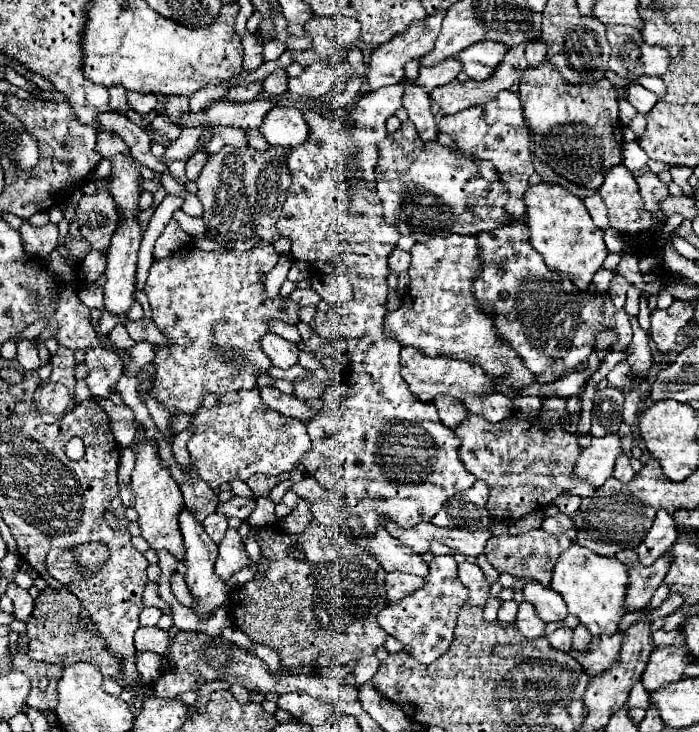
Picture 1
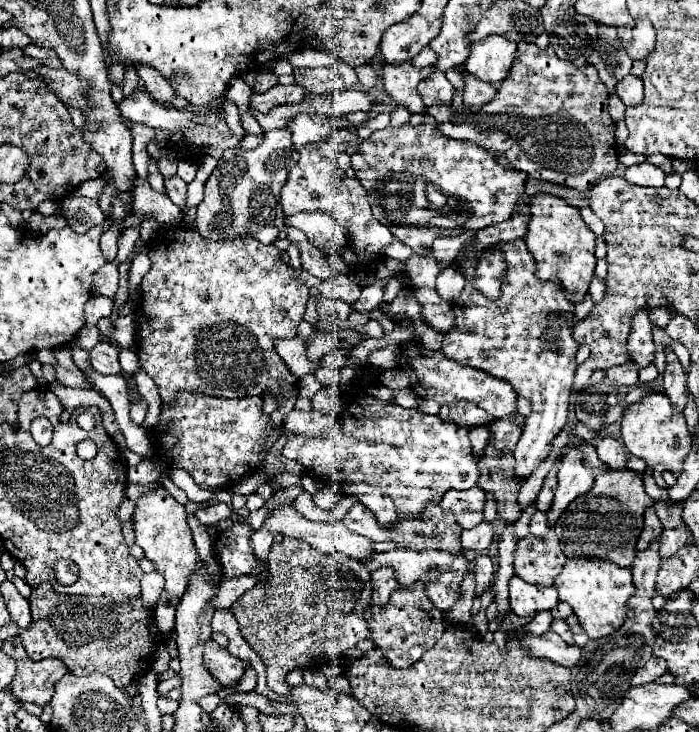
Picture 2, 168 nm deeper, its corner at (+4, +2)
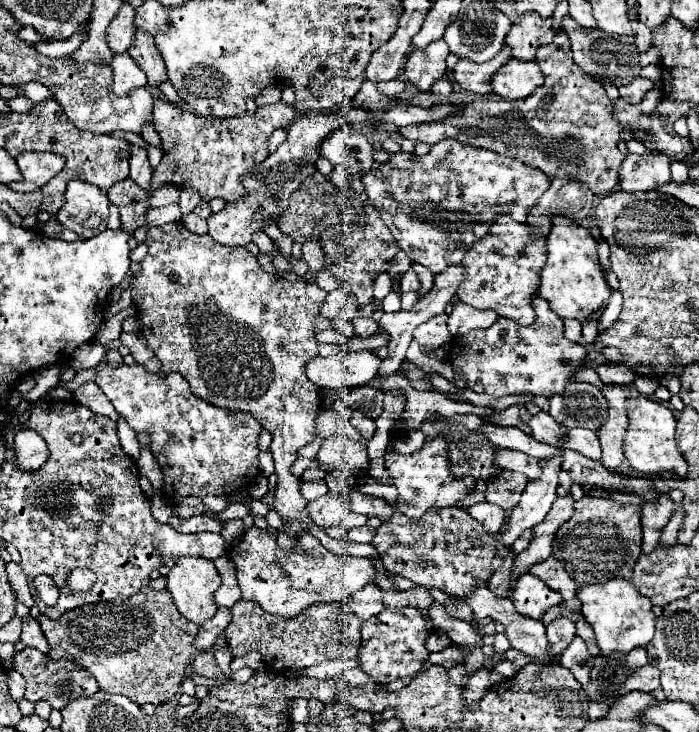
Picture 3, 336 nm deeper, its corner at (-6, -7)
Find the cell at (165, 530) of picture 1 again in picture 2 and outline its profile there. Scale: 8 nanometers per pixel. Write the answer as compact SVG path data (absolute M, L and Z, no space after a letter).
M155 487L147 489L135 503L135 513L133 513L133 529L135 529L135 539L137 545L145 551L145 557L151 559L157 567L159 573L165 577L165 587L161 591L161 597L155 605L155 623L157 629L167 635L175 627L175 609L181 599L181 595L187 589L187 579L189 575L197 569L199 557L193 545L191 529L187 525L187 511L181 503L177 503L167 489Z

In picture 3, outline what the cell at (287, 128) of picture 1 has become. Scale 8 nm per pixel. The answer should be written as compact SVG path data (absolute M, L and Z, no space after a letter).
M347 126L335 130L335 134L331 134L331 138L327 138L319 150L331 164L343 164L351 172L369 170L375 162L373 140Z

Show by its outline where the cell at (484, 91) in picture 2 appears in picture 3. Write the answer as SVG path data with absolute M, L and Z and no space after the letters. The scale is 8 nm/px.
M503 46L491 60L481 62L481 64L471 62L471 60L459 60L453 68L453 80L473 94L487 96L487 94L491 94L491 84L489 84L491 76L503 64L507 64L509 58L511 58L511 48Z

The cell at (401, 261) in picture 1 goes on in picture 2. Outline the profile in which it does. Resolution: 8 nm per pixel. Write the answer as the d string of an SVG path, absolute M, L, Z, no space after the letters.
M375 279L373 285L363 287L361 299L353 305L355 311L369 311L369 309L377 309L383 303L383 289L387 285L389 279Z

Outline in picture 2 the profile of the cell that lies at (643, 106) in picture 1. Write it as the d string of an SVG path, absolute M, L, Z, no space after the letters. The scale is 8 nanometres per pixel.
M627 75L619 85L617 85L617 95L627 107L635 107L643 101L643 81L635 75Z

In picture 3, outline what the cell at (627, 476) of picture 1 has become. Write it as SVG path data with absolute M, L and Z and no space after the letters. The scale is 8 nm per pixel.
M605 386L603 396L609 402L609 414L597 430L601 442L601 464L615 470L623 462L623 434L627 432L627 412L625 412L625 390L619 386Z

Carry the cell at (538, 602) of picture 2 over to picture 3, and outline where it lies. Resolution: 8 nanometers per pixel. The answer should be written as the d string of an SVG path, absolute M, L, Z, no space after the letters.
M523 574L515 582L511 600L519 614L535 620L541 620L551 606L557 606L563 602L559 594L555 594L549 586L545 586L545 582L539 582L539 578L535 578L533 574Z

